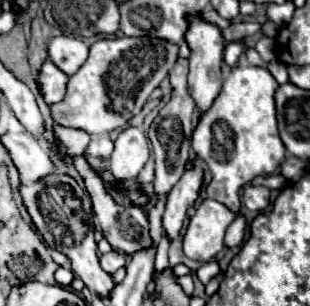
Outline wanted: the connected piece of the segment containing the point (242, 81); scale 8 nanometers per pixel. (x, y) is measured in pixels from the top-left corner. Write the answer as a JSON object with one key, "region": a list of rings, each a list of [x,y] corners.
{"region":[[[235,66],[223,82],[217,100],[199,116],[193,130],[193,150],[207,164],[211,182],[205,186],[209,198],[239,212],[239,192],[255,176],[271,176],[285,160],[285,146],[279,138],[275,118],[277,80],[267,68]]]}

